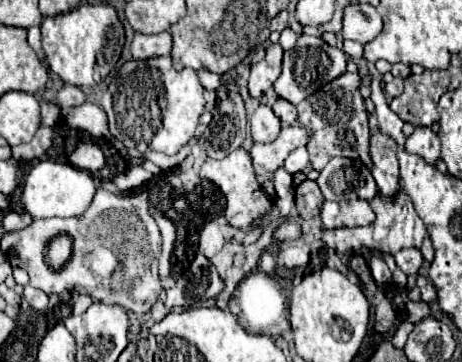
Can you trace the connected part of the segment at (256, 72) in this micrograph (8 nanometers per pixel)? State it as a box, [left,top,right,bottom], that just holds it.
[247,43,283,99]

